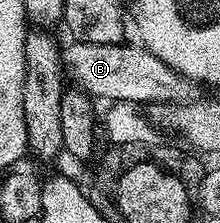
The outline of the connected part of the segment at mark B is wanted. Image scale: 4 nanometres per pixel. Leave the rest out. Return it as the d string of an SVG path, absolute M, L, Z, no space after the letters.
M75 41L69 44L69 47L65 46L62 51L62 64L67 78L81 91L91 95L93 100L108 99L107 101L151 105L154 103L192 103L195 99L201 98L201 84L170 69L166 61L162 61L142 45L128 47L127 42L98 45Z

